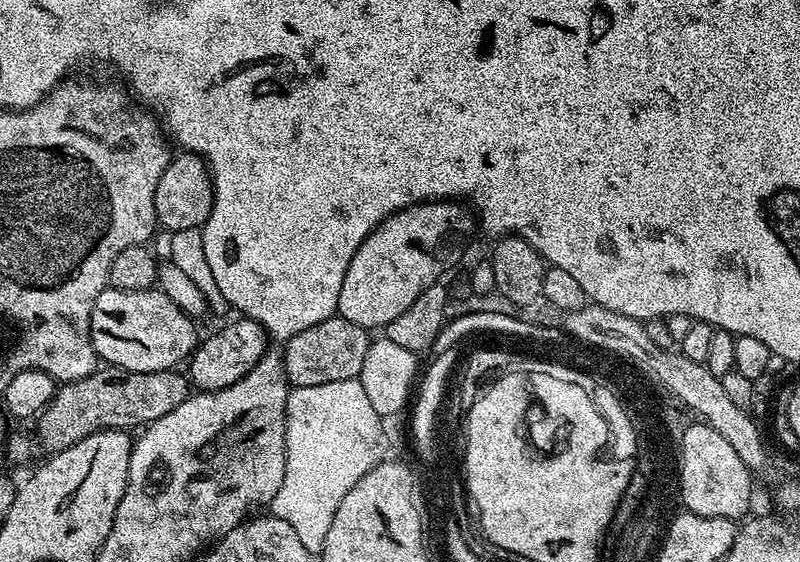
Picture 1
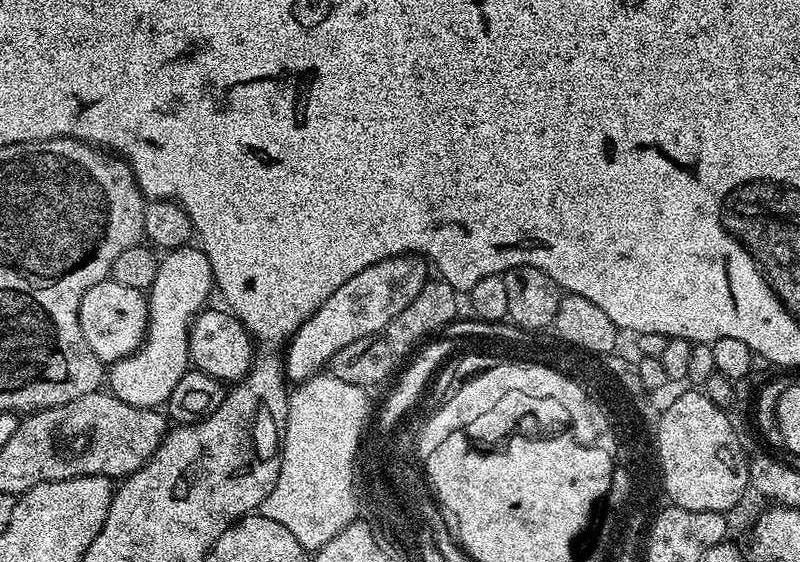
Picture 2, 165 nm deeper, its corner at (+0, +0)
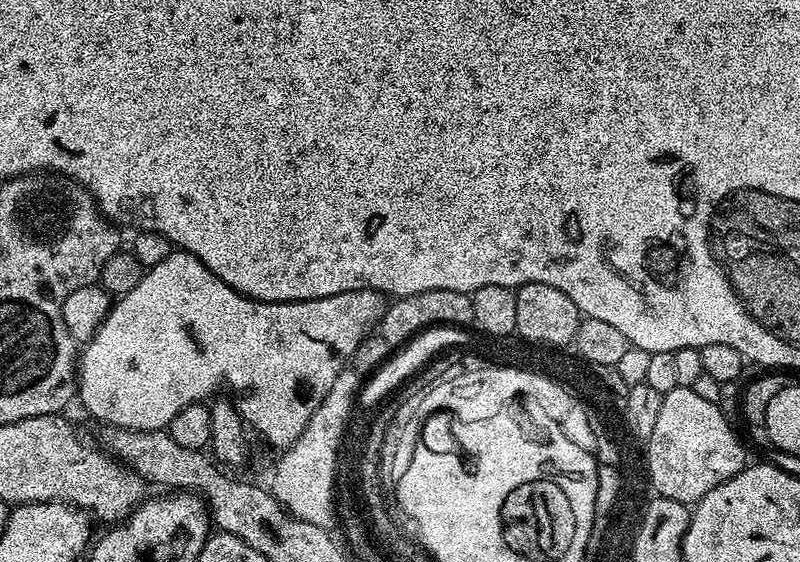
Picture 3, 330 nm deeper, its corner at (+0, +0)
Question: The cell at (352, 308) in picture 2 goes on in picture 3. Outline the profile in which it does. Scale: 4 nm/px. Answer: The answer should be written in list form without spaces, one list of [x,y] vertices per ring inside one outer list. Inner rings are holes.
[[[172,250],[158,266],[145,271],[130,294],[109,307],[108,315],[83,345],[78,356],[78,400],[94,419],[112,428],[159,432],[167,429],[178,410],[215,397],[225,384],[245,425],[276,450],[283,450],[302,434],[324,388],[329,391],[334,386],[334,378],[351,361],[358,342],[379,325],[385,307],[384,293],[372,288],[285,304],[251,300],[226,286],[197,256]]]

